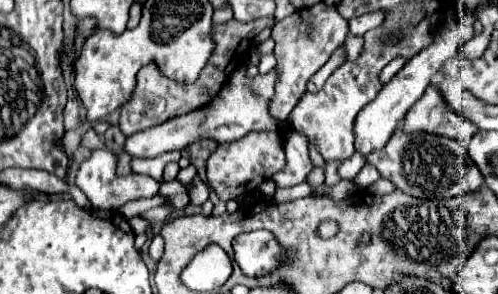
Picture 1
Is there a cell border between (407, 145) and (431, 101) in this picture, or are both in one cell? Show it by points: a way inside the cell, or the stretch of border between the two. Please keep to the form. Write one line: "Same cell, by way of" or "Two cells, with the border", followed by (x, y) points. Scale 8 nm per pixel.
Two cells, with the border (400, 128), (409, 135), (425, 132), (429, 135), (440, 135), (449, 139), (456, 139), (464, 144), (464, 146), (467, 146)

